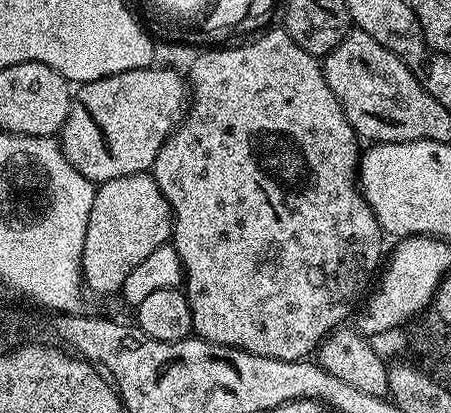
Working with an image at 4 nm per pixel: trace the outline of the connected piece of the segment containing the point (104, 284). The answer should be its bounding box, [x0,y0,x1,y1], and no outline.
[81,174,171,295]

